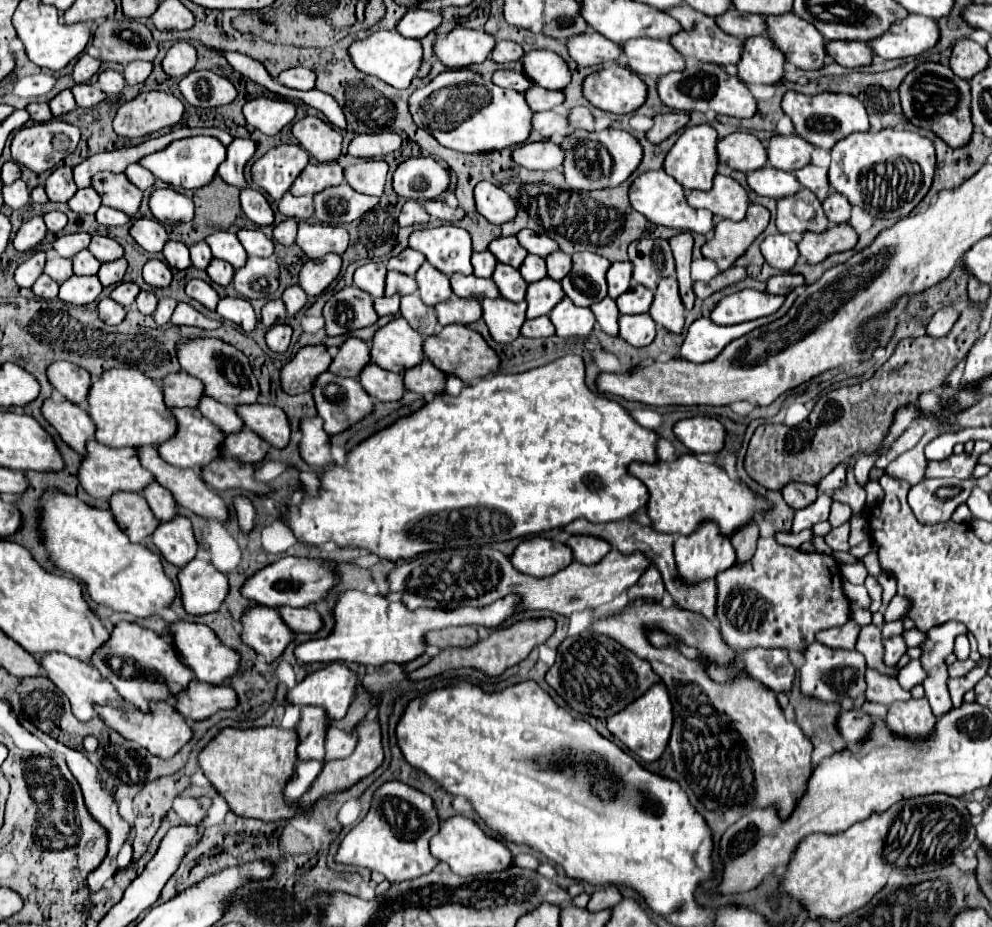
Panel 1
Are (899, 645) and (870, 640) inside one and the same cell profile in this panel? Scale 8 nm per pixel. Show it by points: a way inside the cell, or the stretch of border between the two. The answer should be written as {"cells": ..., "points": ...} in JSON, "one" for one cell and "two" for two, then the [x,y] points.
{"cells":"two","points":[[884,640],[884,653],[882,654],[882,660],[884,661],[884,664],[886,666],[896,666]]}

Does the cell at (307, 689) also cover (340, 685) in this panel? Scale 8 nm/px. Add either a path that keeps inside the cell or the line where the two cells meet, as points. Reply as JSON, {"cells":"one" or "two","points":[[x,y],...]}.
{"cells":"one","points":[[323,683]]}

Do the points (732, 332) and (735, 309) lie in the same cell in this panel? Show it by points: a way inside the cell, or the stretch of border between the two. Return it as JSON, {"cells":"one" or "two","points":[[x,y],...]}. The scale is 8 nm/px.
{"cells":"two","points":[[710,318],[711,321],[713,321],[713,323],[716,323],[717,325],[729,326],[744,323],[745,321],[752,321],[753,319],[766,317]]}

